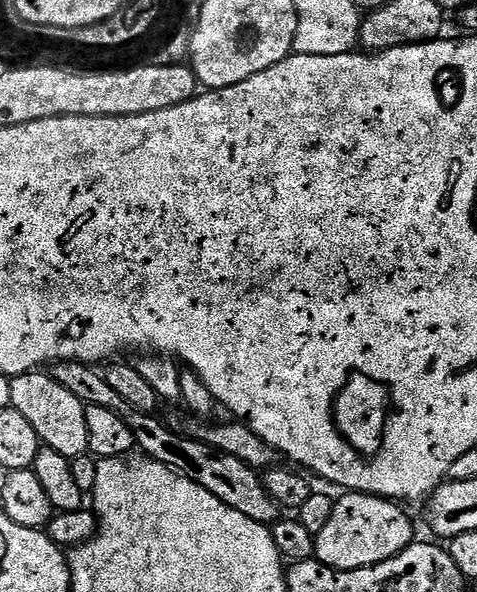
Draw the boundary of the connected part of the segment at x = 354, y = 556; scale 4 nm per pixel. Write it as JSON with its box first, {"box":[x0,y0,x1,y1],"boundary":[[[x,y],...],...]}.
{"box":[315,493,416,571],"boundary":[[[343,493],[340,496],[335,499],[333,517],[329,517],[325,529],[315,536],[315,558],[334,571],[365,569],[389,561],[416,538],[411,519],[398,502],[380,499],[378,495]]]}

